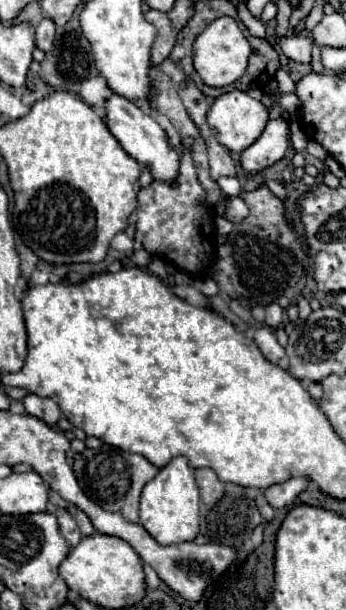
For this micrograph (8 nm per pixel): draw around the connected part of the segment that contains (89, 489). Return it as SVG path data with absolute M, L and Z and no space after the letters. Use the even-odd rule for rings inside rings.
M109 444L99 448L85 448L73 462L73 470L81 490L109 512L121 512L129 522L139 522L139 496L143 486L159 472L157 466L147 462L139 454L129 454Z

